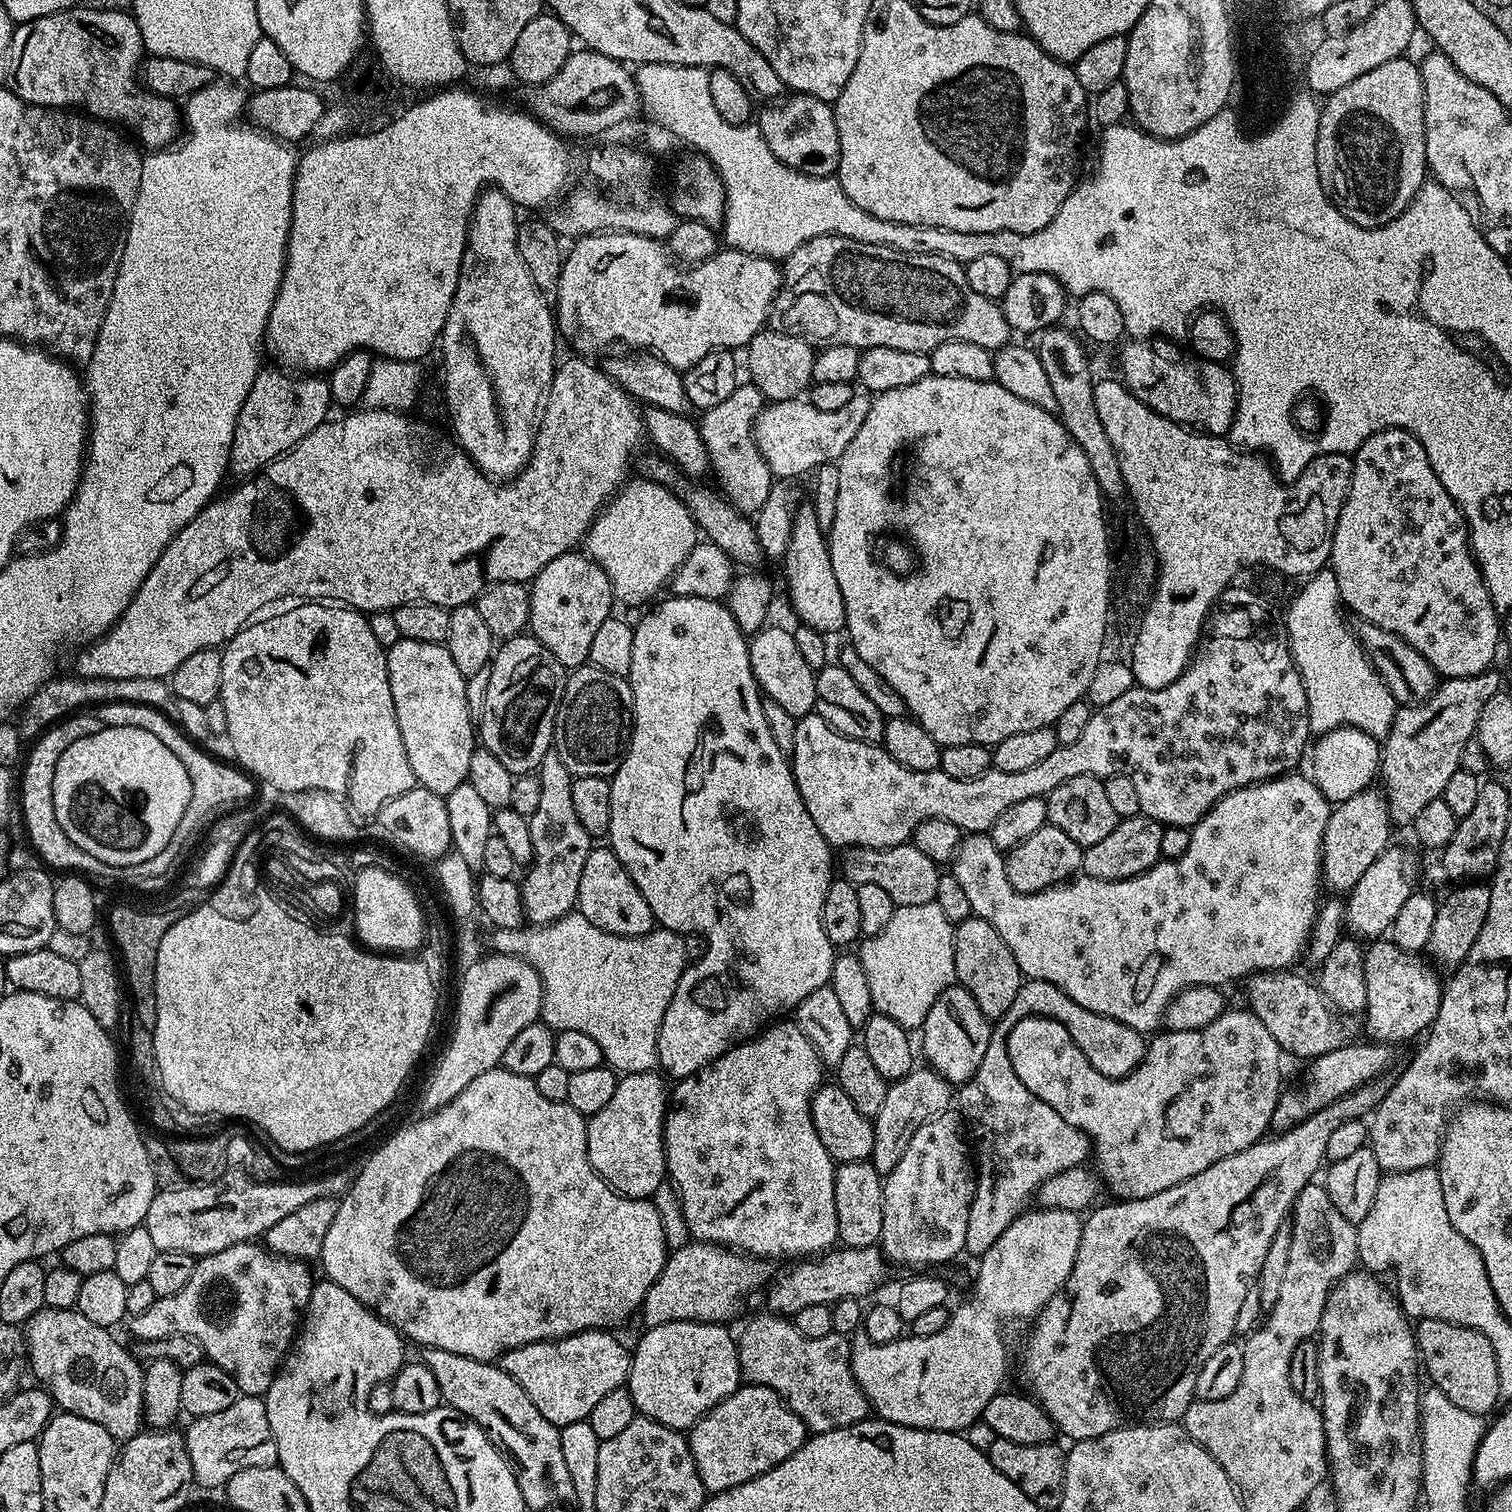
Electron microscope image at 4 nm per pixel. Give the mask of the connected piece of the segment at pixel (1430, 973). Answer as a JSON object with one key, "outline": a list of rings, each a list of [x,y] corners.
{"outline":[[[1376,938],[1369,944],[1372,945],[1367,945],[1364,954],[1366,1006],[1363,1020],[1367,1039],[1396,1046],[1399,1040],[1412,1040],[1416,1035],[1427,1033],[1440,1005],[1442,980],[1436,977],[1437,969],[1431,963],[1423,964],[1417,953],[1402,950],[1387,938]]]}

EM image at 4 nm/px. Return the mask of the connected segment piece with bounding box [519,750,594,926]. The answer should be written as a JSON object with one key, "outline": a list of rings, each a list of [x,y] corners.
{"outline":[[[549,750],[535,771],[542,791],[538,810],[528,817],[532,862],[527,865],[524,880],[519,881],[522,894],[524,918],[529,925],[549,924],[562,918],[576,908],[578,882],[582,878],[582,866],[594,847],[594,837],[586,834],[582,822],[578,822],[574,811],[572,781],[574,777],[566,770],[562,758],[554,750]]]}

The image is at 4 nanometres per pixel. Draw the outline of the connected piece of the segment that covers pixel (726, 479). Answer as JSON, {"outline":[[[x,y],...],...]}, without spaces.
{"outline":[[[750,382],[737,383],[734,394],[726,398],[726,402],[718,402],[718,406],[703,409],[699,417],[698,427],[704,443],[704,453],[708,455],[711,475],[716,475],[719,491],[723,493],[729,504],[741,514],[755,514],[760,511],[762,502],[766,502],[766,494],[770,494],[774,477],[766,458],[756,445],[752,436],[752,424],[757,414],[766,407],[764,395]]]}

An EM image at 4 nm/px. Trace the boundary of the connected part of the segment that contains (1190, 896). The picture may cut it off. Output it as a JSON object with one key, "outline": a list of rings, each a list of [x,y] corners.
{"outline":[[[1289,774],[1276,776],[1272,780],[1261,780],[1259,784],[1247,784],[1245,788],[1226,794],[1207,812],[1197,824],[1193,824],[1189,834],[1189,846],[1176,860],[1161,859],[1150,870],[1140,876],[1125,880],[1103,880],[1093,876],[1077,875],[1063,884],[1056,884],[1045,892],[1019,892],[1010,886],[1010,878],[1006,878],[1004,865],[1005,853],[994,846],[991,835],[973,832],[965,835],[960,841],[955,856],[950,861],[950,875],[958,878],[962,891],[970,901],[973,916],[981,916],[998,934],[1002,934],[1002,942],[1010,946],[1010,954],[1014,954],[1014,962],[1018,962],[1021,977],[1030,980],[1050,982],[1062,990],[1078,1006],[1086,1006],[1086,1010],[1094,1010],[1094,1014],[1102,1014],[1106,1018],[1114,1018],[1141,1034],[1152,1034],[1161,1027],[1164,1011],[1170,1002],[1182,990],[1194,986],[1225,986],[1231,980],[1243,981],[1257,972],[1278,972],[1293,967],[1296,959],[1305,955],[1308,946],[1308,935],[1316,921],[1316,909],[1322,903],[1322,873],[1320,855],[1324,849],[1326,822],[1330,818],[1333,805],[1318,790],[1318,786],[1307,775]]]}

